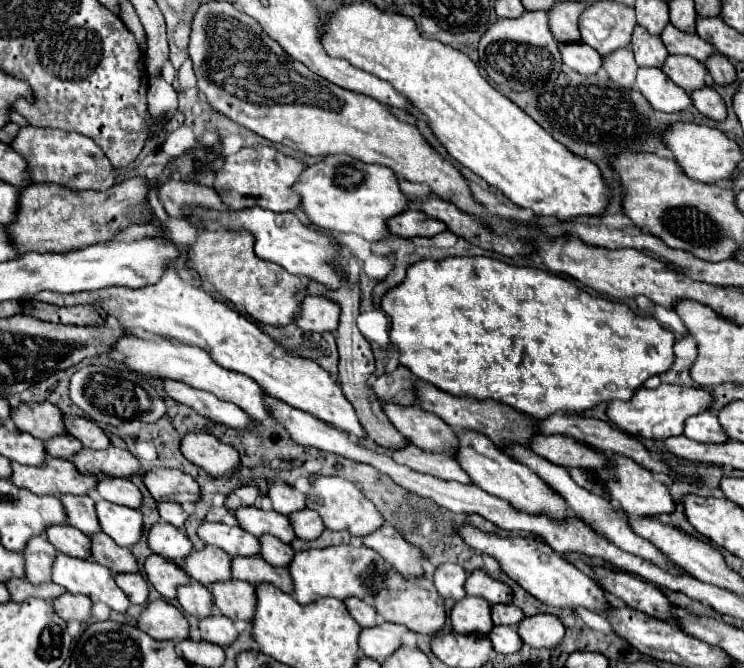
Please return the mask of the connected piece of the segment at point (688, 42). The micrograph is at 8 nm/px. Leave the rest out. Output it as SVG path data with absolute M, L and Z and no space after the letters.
M673 24L665 26L665 30L661 32L661 40L669 50L669 54L687 54L699 62L705 62L705 58L709 58L715 52L713 46L701 40L697 34L681 32Z

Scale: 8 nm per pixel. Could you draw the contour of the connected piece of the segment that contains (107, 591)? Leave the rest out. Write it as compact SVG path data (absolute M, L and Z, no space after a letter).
M57 554L57 560L51 568L51 580L71 594L85 594L91 600L101 600L117 612L125 612L131 606L127 596L113 582L109 568L93 560Z

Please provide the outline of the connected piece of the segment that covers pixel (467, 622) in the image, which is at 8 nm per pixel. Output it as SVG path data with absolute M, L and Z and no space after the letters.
M465 596L451 608L451 628L459 634L487 634L493 628L491 604L481 598Z

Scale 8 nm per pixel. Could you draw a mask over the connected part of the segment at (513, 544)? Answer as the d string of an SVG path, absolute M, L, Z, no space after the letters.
M469 524L459 526L457 532L471 548L475 548L481 554L493 556L499 562L501 570L511 580L515 580L521 588L525 588L531 596L535 596L537 600L541 600L549 606L559 606L559 608L583 606L583 608L595 610L595 612L605 612L609 608L609 604L603 596L605 594L603 588L597 586L595 580L591 580L587 574L577 570L573 564L563 560L547 544L543 544L535 538L519 538L519 536L517 538L501 538L497 534L483 532L483 530L469 526Z

